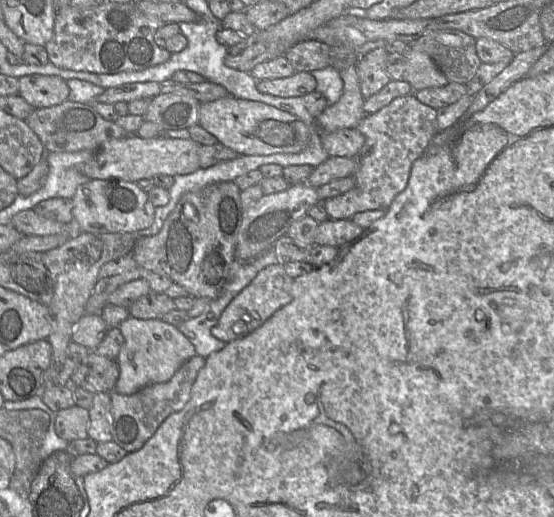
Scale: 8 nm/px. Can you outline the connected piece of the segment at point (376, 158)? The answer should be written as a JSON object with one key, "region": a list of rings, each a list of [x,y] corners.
{"region":[[[414,94],[395,98],[379,111],[367,114],[356,127],[364,135],[365,143],[355,157],[357,169],[352,176],[355,186],[342,195],[321,202],[329,219],[351,219],[356,213],[370,210],[387,211],[397,195],[406,188],[413,162],[425,153],[431,139],[436,134],[436,116],[437,110],[420,102]]]}

